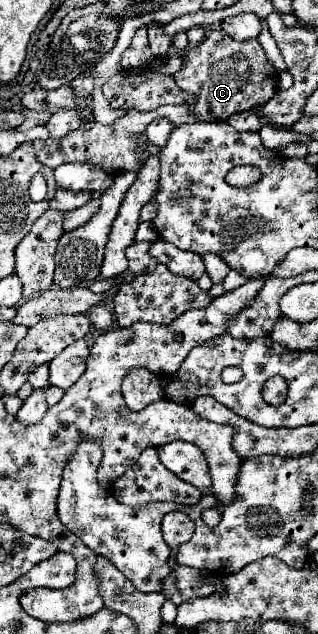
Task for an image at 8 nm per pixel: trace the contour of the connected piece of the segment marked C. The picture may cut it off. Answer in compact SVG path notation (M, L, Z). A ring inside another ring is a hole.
M212 30L204 38L204 42L200 42L198 46L194 46L194 48L190 48L186 52L182 68L174 74L174 82L178 84L178 88L182 88L182 90L186 90L190 94L196 94L194 104L188 104L188 106L192 108L192 114L196 116L198 122L220 122L220 120L226 120L232 114L258 110L262 104L266 104L276 92L276 82L278 82L276 74L278 72L266 60L264 48L260 46L258 40L236 42L236 40L230 40L230 36L226 36L226 32Z

